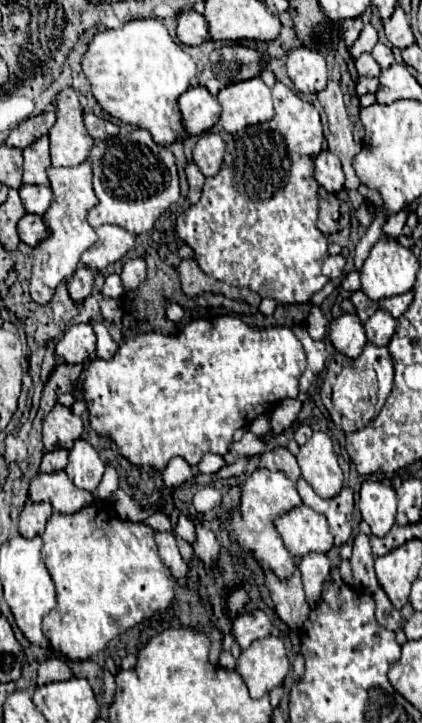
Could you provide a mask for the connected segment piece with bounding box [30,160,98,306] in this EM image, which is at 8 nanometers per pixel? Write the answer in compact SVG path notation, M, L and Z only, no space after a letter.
M84 160L76 168L48 168L50 188L52 188L52 206L46 210L44 224L48 236L34 246L34 266L30 280L30 296L38 306L46 306L56 286L74 274L80 256L96 242L94 228L86 222L86 214L98 204L98 198L92 190L92 162Z

